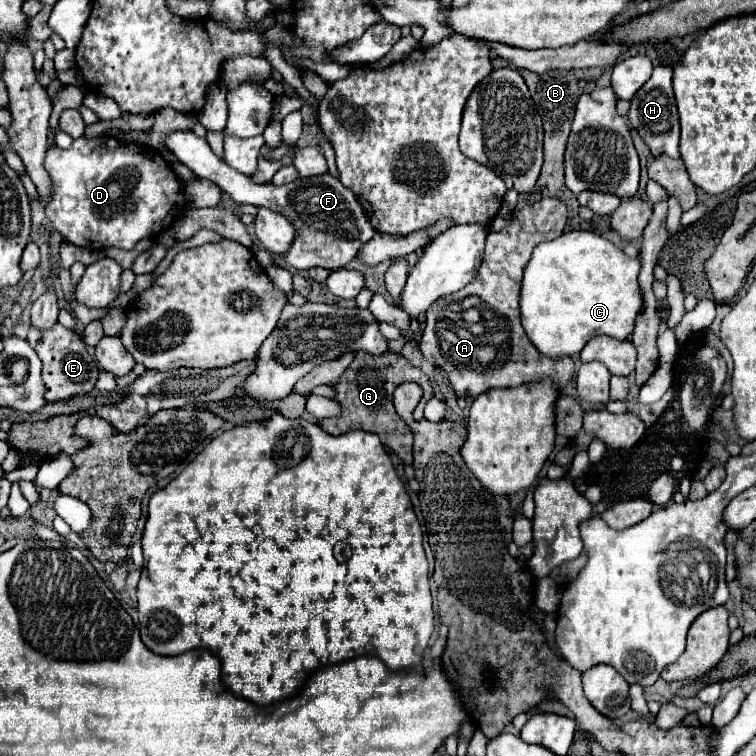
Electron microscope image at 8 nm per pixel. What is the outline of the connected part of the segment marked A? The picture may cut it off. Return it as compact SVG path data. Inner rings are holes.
M543 198L513 212L511 224L505 230L487 234L483 264L473 282L447 298L439 298L439 302L427 310L419 350L433 366L447 372L459 398L477 398L491 388L523 386L543 380L551 380L557 390L563 390L563 386L573 380L573 360L543 358L543 354L531 346L519 320L519 280L531 260L531 252L537 244L563 234L565 222L567 208L555 198ZM469 296L479 298L479 302L475 306L465 306L465 298Z

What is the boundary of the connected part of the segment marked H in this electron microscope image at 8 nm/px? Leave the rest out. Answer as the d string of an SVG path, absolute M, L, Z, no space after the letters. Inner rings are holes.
M655 66L651 78L631 98L631 108L627 112L629 126L639 132L655 158L659 158L663 152L669 158L679 158L679 114L671 88L671 74L673 72L669 66Z

